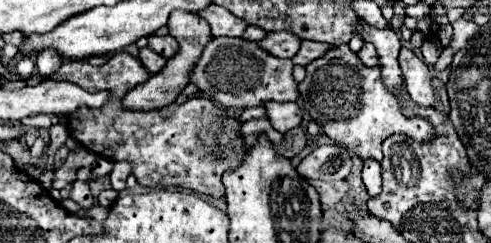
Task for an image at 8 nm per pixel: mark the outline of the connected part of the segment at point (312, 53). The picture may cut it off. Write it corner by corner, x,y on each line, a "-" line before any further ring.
304,40
298,54
292,58
294,64
302,64
302,66
308,66
312,60
324,56
332,46
326,44
326,42
314,42
314,40

